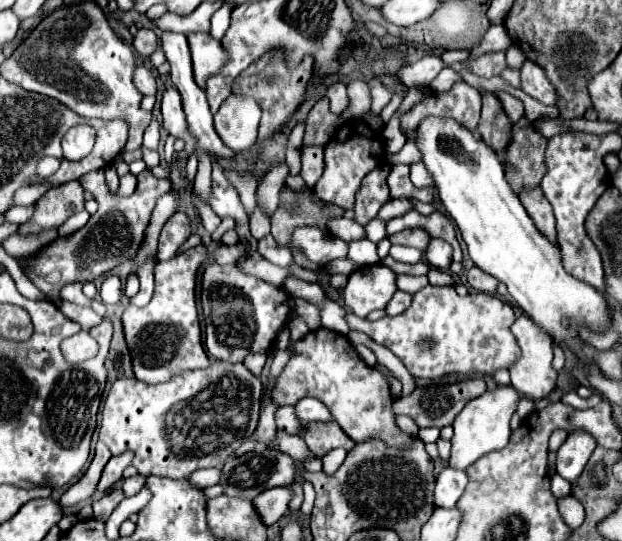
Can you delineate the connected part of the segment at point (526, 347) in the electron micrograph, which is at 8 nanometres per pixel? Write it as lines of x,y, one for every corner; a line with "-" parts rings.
521,315
511,325
511,333
515,335
517,345
521,349
521,357
509,367
511,385
517,391
521,391
525,397
533,399
533,401
545,399
555,389
555,383
557,383
557,373
555,373
555,369
551,365
551,359
553,359
553,343
551,343
551,337
543,335
543,331
539,331
539,327
535,327
535,323
531,323
531,319
527,319
525,315

